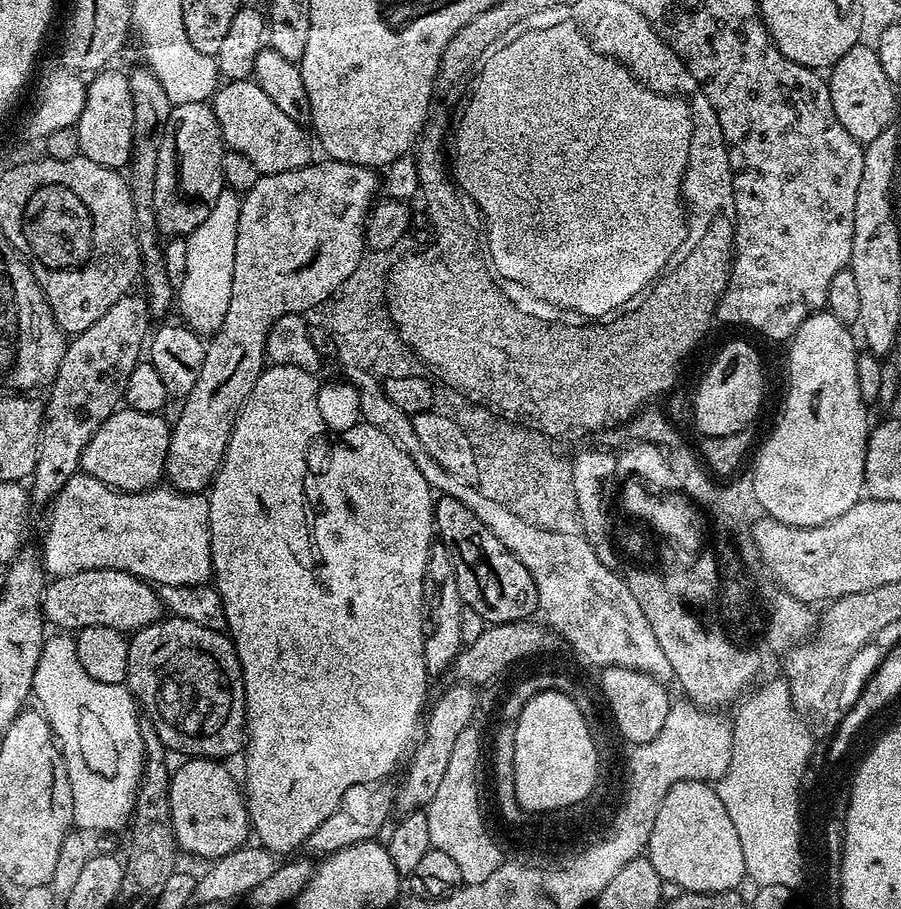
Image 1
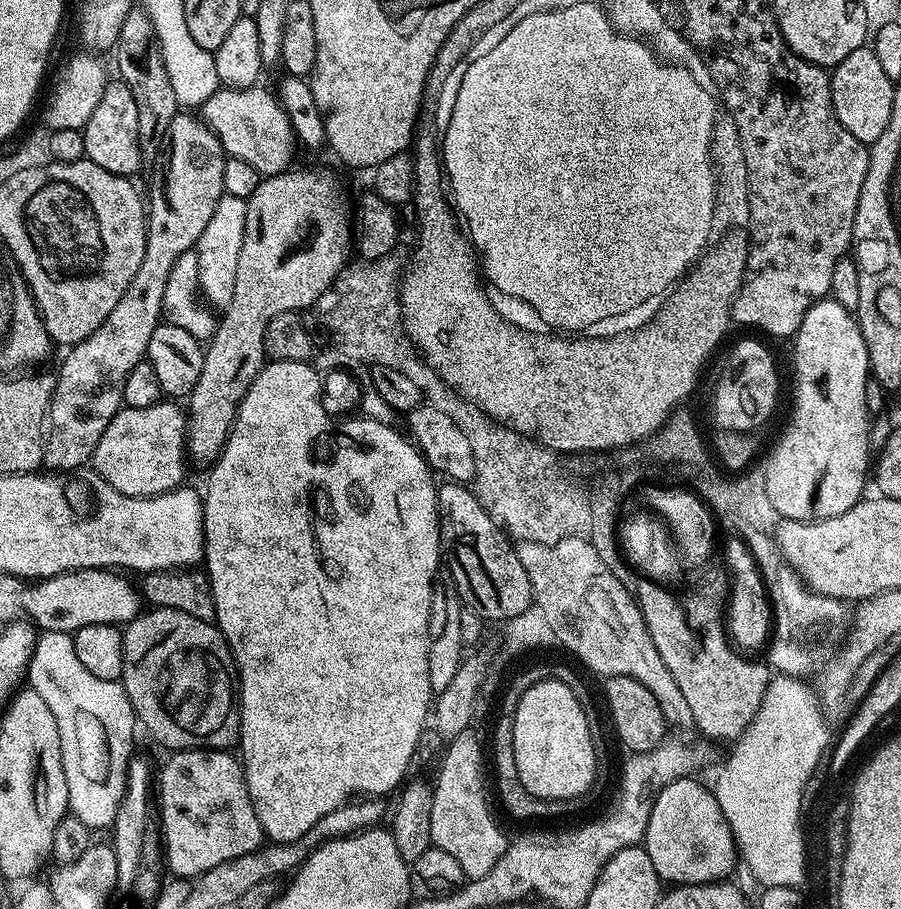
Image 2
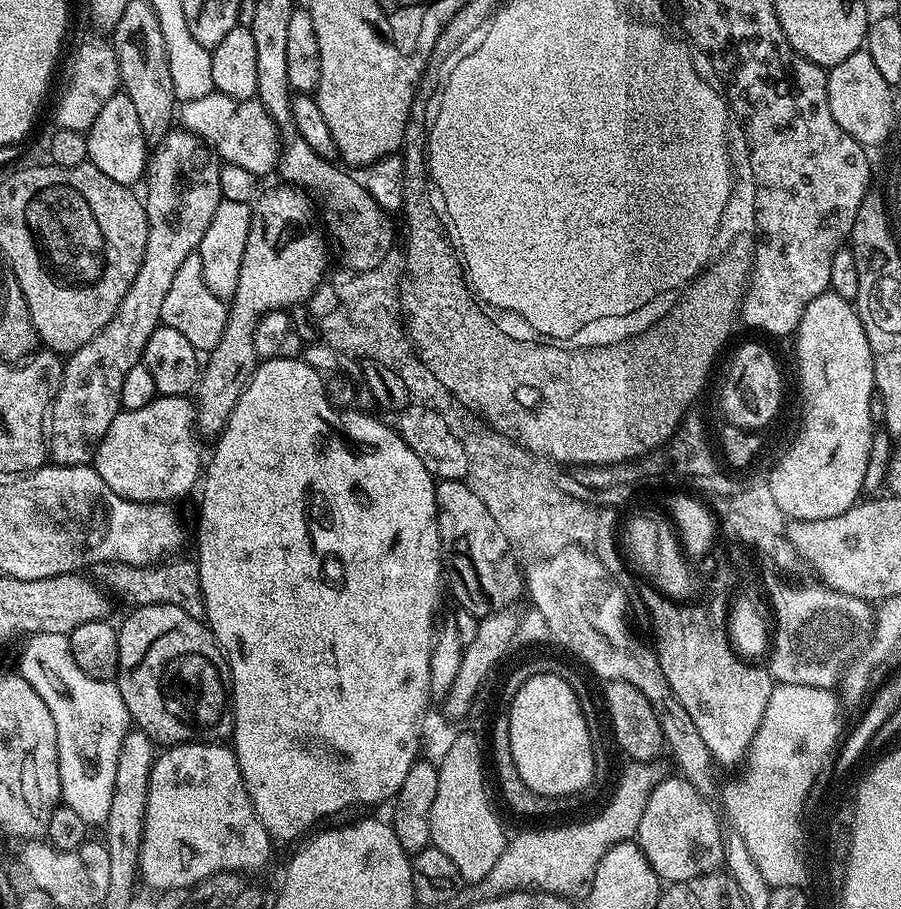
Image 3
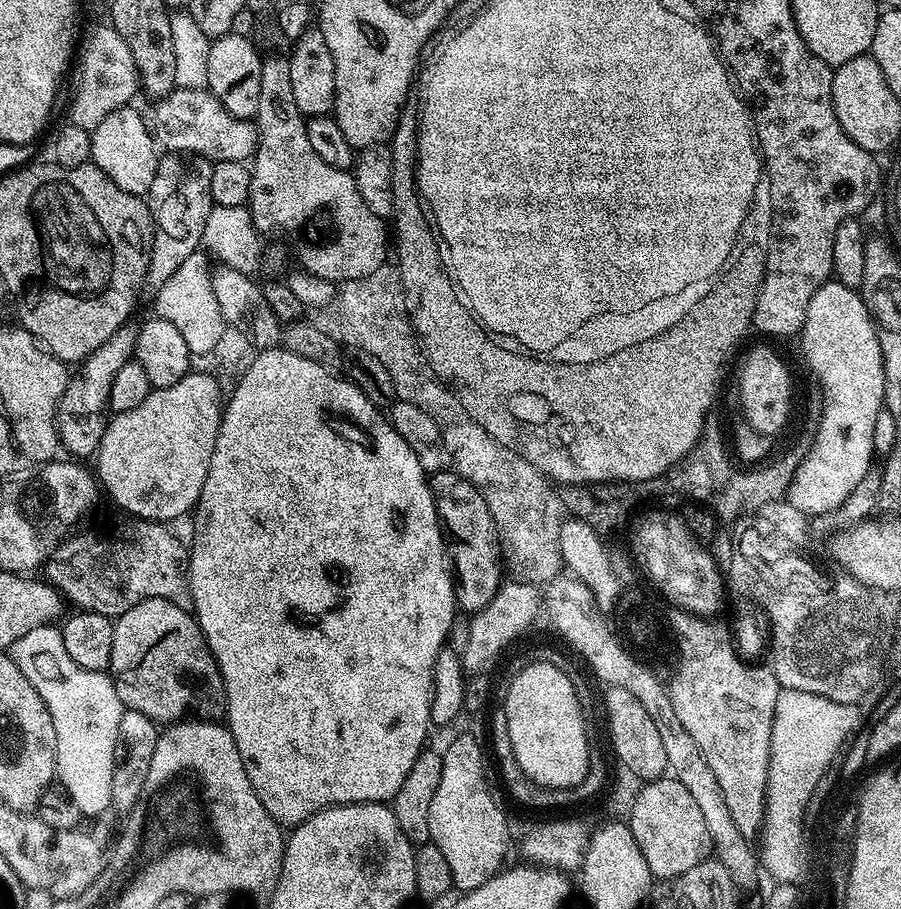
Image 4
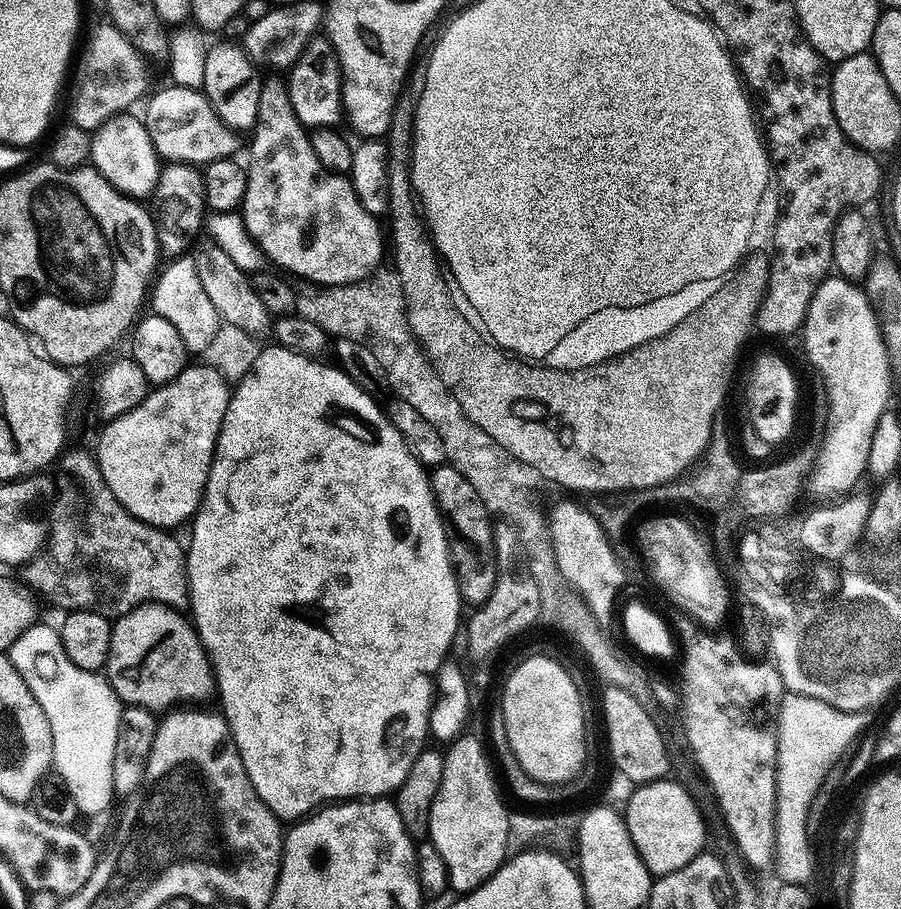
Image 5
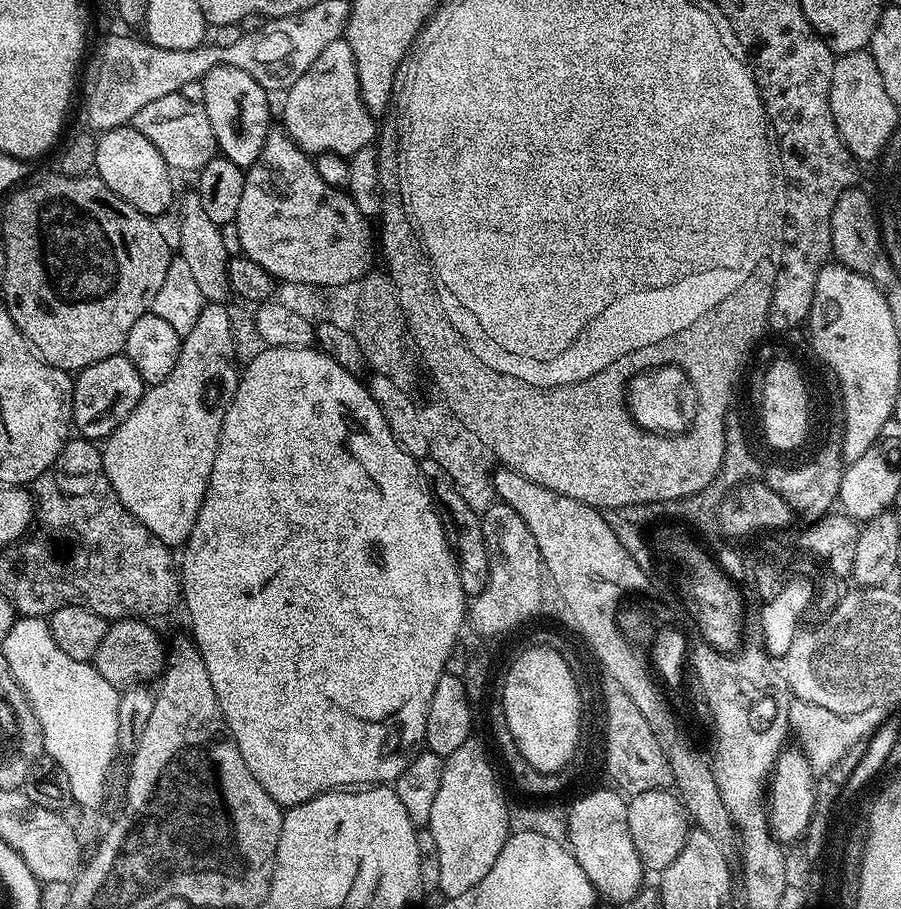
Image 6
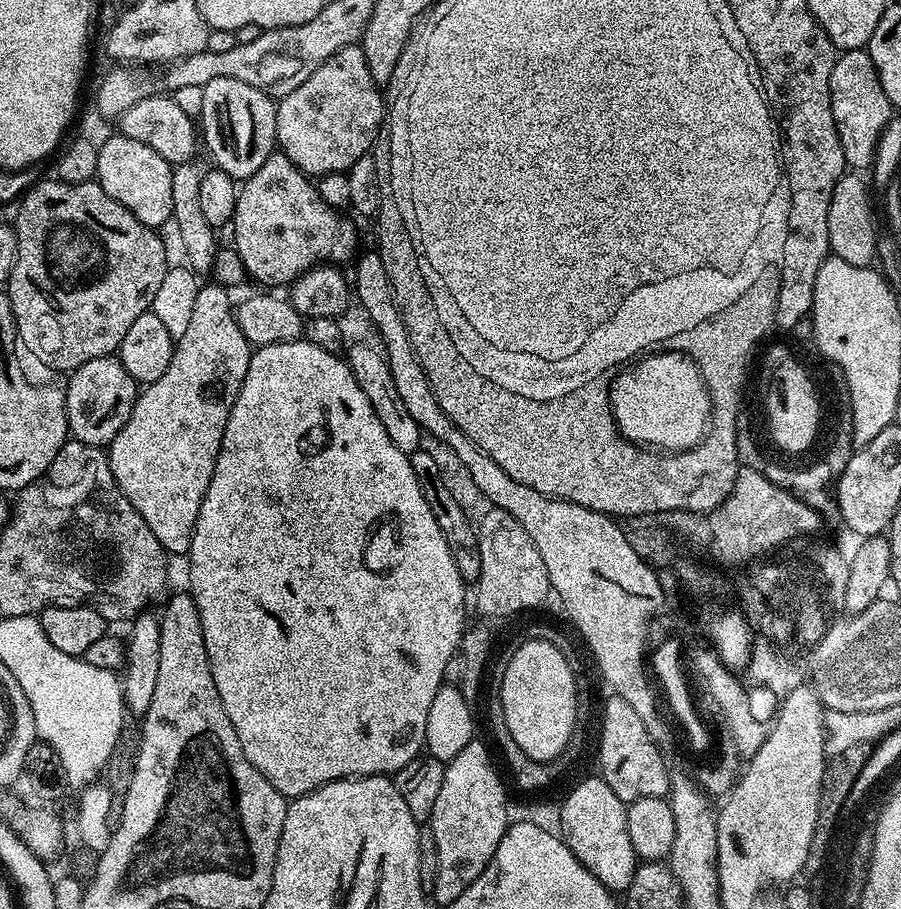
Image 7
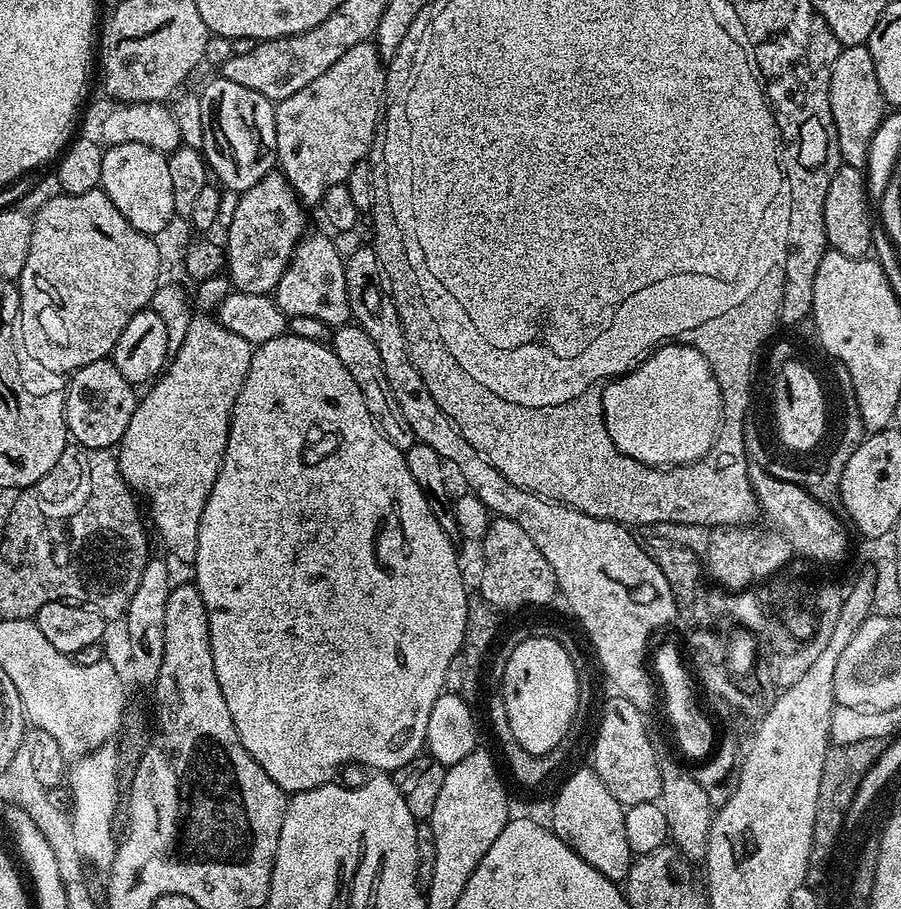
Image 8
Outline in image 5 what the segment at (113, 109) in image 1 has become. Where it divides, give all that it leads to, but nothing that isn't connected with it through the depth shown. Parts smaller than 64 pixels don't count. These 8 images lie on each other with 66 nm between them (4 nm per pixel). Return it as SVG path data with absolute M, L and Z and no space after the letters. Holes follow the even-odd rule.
M121 114L110 118L101 128L95 129L91 133L92 154L90 157L91 167L97 168L106 179L117 188L119 192L133 198L151 197L156 191L156 184L160 181L160 169L162 161L156 155L154 142L150 142L150 134L146 130L143 119L139 115Z

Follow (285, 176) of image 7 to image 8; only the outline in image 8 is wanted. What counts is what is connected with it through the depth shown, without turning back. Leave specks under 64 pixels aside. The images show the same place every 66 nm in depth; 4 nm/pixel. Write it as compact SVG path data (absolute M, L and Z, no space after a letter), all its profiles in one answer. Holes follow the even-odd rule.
M279 170L265 174L250 190L239 193L237 200L228 224L226 275L235 291L263 296L275 293L278 278L282 278L292 251L305 235L305 205Z

